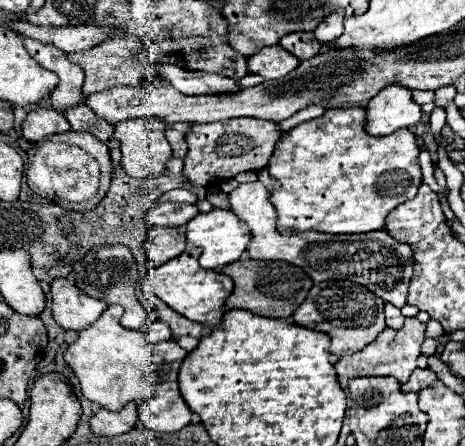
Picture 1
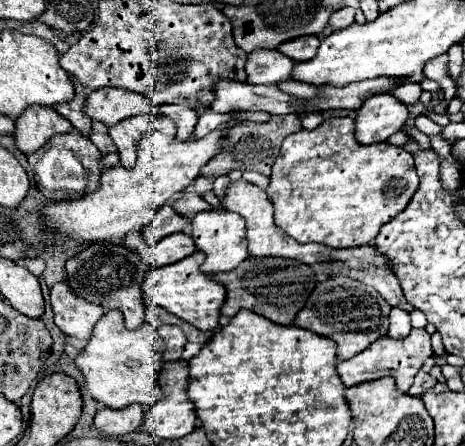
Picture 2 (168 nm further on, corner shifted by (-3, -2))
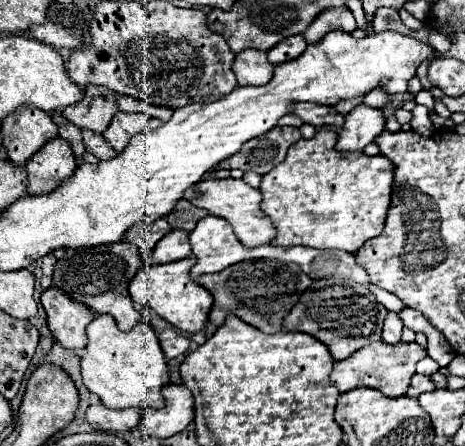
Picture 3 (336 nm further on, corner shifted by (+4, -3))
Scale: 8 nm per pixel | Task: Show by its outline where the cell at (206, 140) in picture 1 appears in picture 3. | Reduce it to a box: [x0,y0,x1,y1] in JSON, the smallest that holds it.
[217,127,301,175]

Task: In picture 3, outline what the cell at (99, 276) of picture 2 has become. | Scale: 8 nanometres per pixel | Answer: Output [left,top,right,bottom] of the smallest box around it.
[55,241,143,331]

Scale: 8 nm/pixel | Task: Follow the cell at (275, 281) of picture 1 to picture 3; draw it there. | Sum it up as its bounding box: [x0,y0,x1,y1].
[197,259,311,333]

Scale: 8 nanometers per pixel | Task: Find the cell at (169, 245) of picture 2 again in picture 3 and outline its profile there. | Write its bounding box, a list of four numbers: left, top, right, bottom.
[153,229,191,263]

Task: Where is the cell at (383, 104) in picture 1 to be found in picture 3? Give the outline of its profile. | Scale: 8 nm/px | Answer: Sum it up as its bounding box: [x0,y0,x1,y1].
[335,103,385,151]

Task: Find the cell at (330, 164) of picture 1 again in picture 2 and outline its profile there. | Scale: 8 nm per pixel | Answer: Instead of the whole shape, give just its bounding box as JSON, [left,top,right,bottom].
[268,118,418,248]

